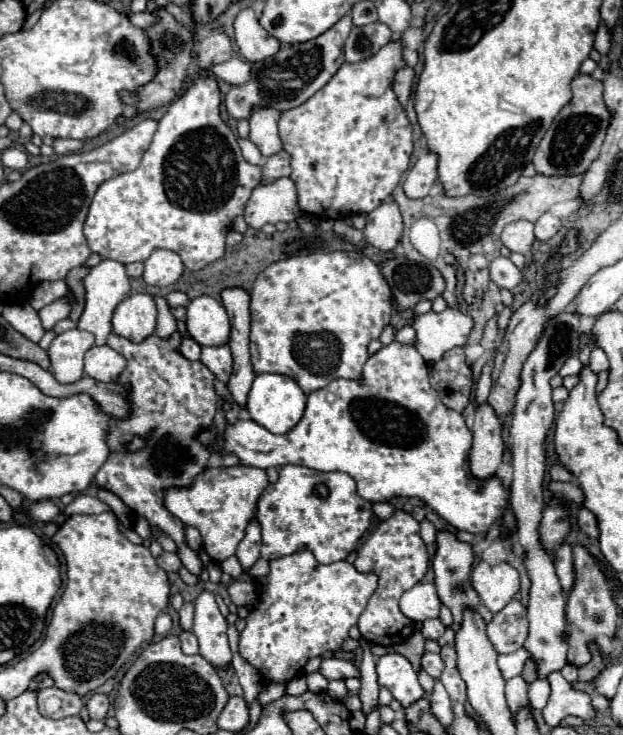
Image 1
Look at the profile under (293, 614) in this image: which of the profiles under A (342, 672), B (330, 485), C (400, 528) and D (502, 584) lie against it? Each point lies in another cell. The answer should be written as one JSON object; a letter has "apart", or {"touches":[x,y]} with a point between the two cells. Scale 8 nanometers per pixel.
{"A":{"touches":[345,659]},"B":{"touches":[312,555]},"C":{"touches":[372,592]},"D":"apart"}

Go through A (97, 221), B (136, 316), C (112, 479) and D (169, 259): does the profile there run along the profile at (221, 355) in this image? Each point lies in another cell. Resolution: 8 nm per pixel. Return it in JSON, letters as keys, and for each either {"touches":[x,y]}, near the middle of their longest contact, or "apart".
{"A":"apart","B":"apart","C":{"touches":[208,368]},"D":"apart"}

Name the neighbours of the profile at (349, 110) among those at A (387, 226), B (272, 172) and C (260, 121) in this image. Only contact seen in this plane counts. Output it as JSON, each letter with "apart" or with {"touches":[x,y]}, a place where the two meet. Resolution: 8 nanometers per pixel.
{"A":{"touches":[379,205]},"B":{"touches":[290,160]},"C":{"touches":[279,131]}}

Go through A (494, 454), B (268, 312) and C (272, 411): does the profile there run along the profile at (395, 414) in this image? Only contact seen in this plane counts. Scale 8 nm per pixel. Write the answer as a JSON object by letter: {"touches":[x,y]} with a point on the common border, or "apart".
{"A":{"touches":[468,460]},"B":{"touches":[343,378]},"C":{"touches":[279,433]}}

